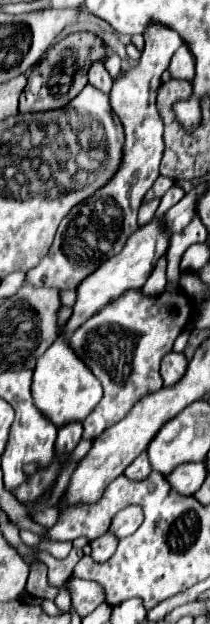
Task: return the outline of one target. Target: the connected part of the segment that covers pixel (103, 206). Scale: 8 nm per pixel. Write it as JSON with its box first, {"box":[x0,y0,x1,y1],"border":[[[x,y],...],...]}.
{"box":[26,22,182,290],"border":[[[148,22],[144,30],[144,52],[136,68],[124,72],[114,80],[110,90],[112,110],[120,116],[126,142],[124,142],[124,162],[116,172],[116,178],[108,186],[100,188],[92,198],[86,198],[70,210],[70,214],[60,222],[52,250],[40,260],[40,264],[26,272],[26,282],[36,288],[56,288],[74,290],[88,274],[92,274],[102,262],[118,254],[132,232],[138,230],[136,214],[142,204],[144,194],[150,190],[158,178],[158,166],[164,152],[164,124],[160,122],[156,110],[156,86],[160,86],[160,74],[168,68],[172,54],[182,46],[180,34],[176,30],[160,24]]]}

